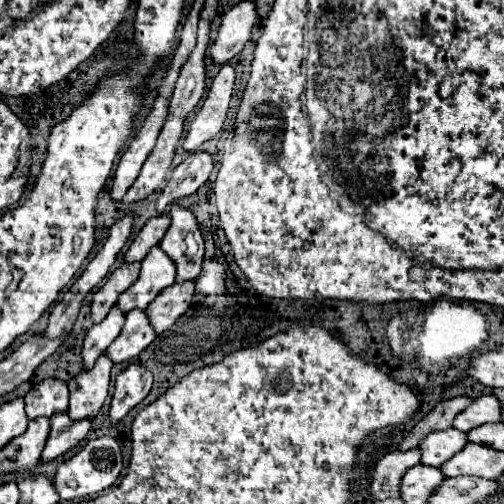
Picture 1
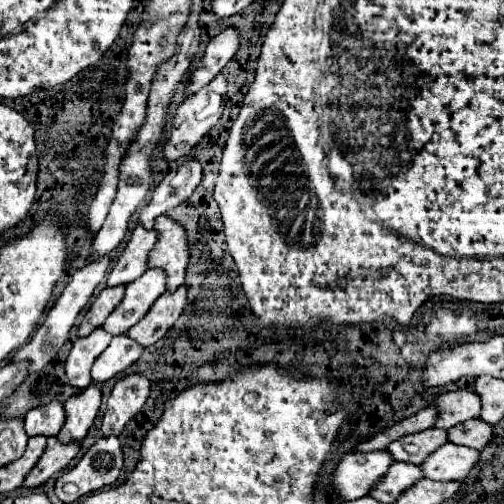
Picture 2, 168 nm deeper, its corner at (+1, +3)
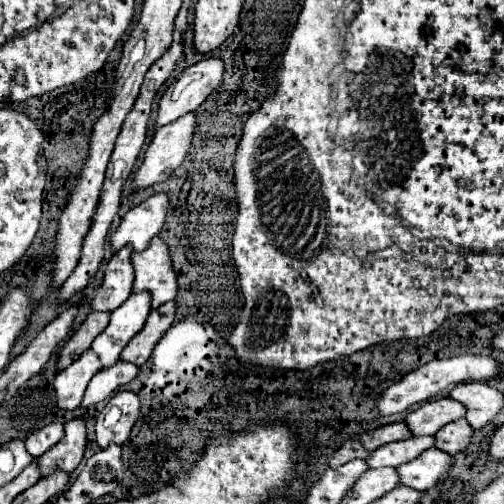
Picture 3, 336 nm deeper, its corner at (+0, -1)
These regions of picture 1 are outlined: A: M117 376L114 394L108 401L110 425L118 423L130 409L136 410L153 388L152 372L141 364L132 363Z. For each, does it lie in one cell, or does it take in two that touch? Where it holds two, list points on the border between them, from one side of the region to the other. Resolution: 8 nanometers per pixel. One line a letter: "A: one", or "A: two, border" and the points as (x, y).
A: one

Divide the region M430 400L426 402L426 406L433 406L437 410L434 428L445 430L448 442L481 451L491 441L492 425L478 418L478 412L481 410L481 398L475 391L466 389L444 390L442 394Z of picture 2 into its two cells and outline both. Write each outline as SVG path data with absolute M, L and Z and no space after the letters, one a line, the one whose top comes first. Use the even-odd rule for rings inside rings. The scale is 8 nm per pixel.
M444 390L426 402L426 406L433 406L437 410L434 428L449 430L456 424L477 418L481 410L481 398L472 390Z
M471 418L446 430L448 442L481 451L492 439L492 425Z

